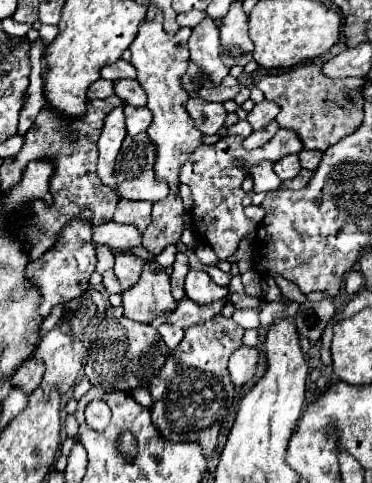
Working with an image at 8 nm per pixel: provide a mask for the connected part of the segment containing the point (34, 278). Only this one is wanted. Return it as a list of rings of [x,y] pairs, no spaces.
[[[83,211],[81,217],[75,221],[69,221],[63,227],[61,239],[49,253],[45,253],[39,261],[31,261],[25,269],[27,281],[39,291],[41,301],[37,305],[37,315],[41,319],[47,319],[51,315],[51,309],[55,305],[67,303],[79,295],[83,295],[89,287],[89,277],[95,269],[97,257],[95,257],[95,245],[91,241],[91,225],[89,225],[89,211]]]

